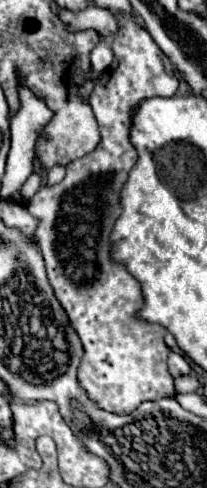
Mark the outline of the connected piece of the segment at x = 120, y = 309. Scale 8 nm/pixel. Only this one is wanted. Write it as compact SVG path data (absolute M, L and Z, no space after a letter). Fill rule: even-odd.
M135 20L121 22L117 36L113 40L113 54L115 54L115 58L113 58L111 66L95 82L95 88L89 98L89 104L93 108L93 114L97 118L99 132L101 132L99 146L93 152L89 152L87 156L67 164L65 178L59 184L43 186L27 202L27 212L33 218L37 218L35 238L41 248L41 254L45 258L49 282L85 348L85 354L83 354L83 360L79 366L79 382L87 390L89 398L95 400L103 410L127 414L127 412L133 412L137 408L137 404L141 404L143 400L159 400L159 398L175 396L173 376L169 374L169 368L167 368L169 348L163 340L167 334L167 328L161 324L141 320L137 316L137 312L145 306L141 282L135 276L131 276L131 272L125 268L125 264L113 260L111 232L123 210L121 208L121 190L129 178L131 168L137 164L137 150L129 138L133 116L135 116L139 104L147 98L175 96L179 80L175 78L175 70L173 70L171 62L167 60L167 56L151 40L149 32L145 28L141 28Z

